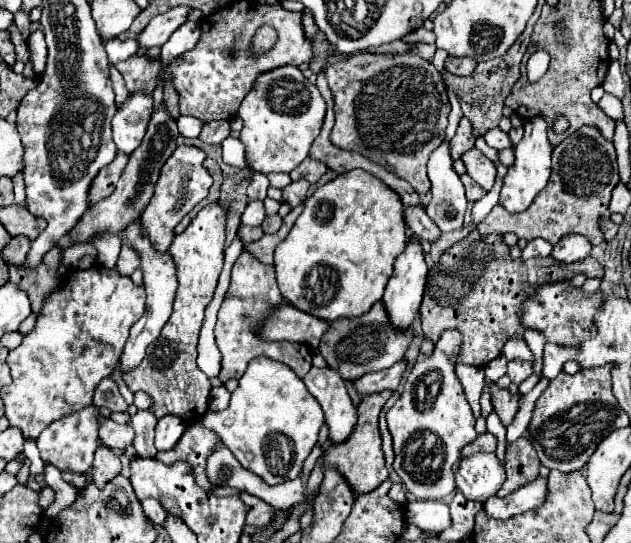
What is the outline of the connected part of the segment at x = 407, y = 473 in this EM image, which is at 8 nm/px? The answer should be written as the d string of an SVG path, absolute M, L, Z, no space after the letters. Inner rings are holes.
M447 329L437 339L431 355L419 353L419 357L413 363L411 373L405 381L405 389L403 389L399 401L387 411L387 427L393 437L393 451L395 451L393 469L401 477L403 487L409 493L413 493L417 499L445 499L449 493L455 491L453 465L461 461L461 457L459 457L461 449L477 437L473 411L465 399L463 387L461 387L457 375L455 375L455 361L461 351L461 343L463 343L463 335L457 329Z

